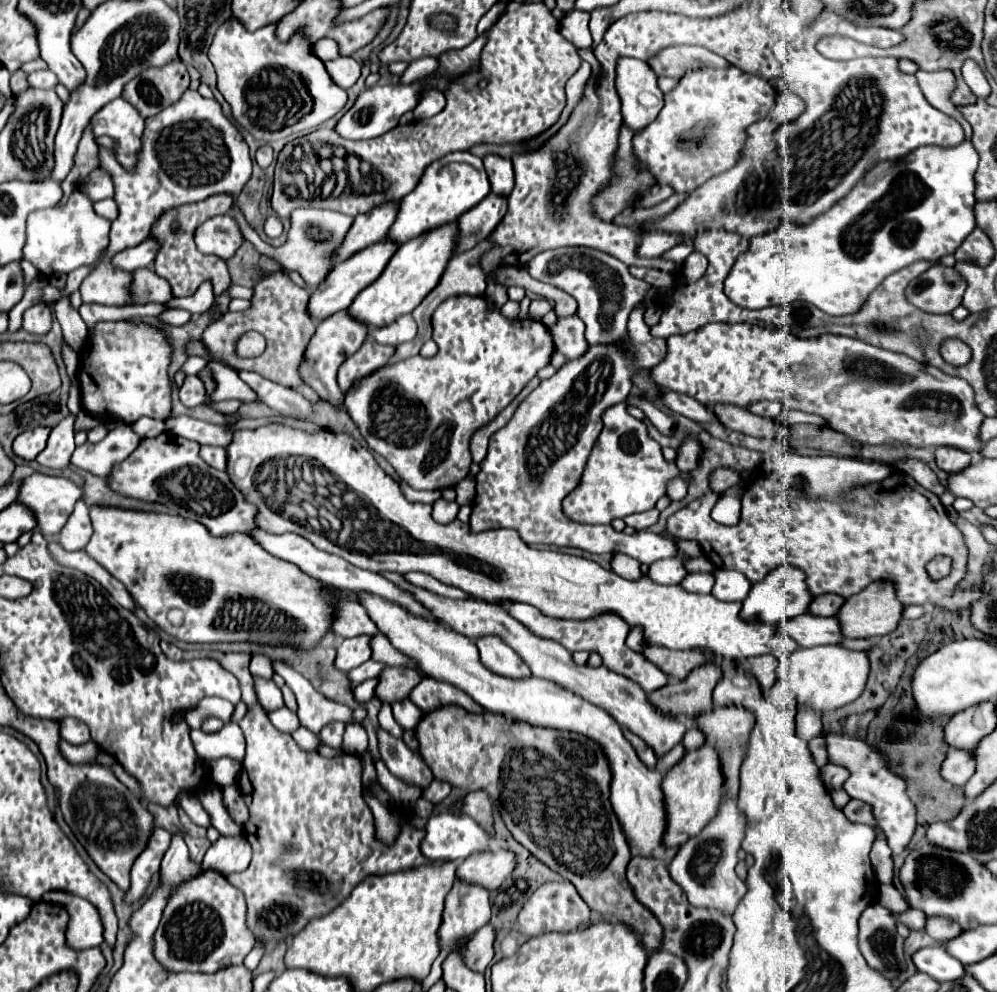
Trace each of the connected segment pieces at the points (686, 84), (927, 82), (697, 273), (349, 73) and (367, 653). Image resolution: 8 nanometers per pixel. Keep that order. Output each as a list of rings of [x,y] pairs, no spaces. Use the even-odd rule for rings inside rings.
[[[728,65],[722,69],[700,67],[682,75],[676,87],[664,95],[664,107],[656,121],[648,125],[644,131],[634,135],[634,153],[636,157],[648,165],[658,183],[666,183],[674,187],[676,193],[694,191],[710,177],[730,169],[740,155],[740,149],[746,141],[746,127],[764,119],[776,101],[776,89],[758,75],[744,73],[742,69]]]
[[[948,69],[936,71],[936,73],[918,71],[918,73],[916,73],[916,79],[918,79],[918,85],[920,85],[926,101],[928,101],[934,109],[938,109],[938,111],[954,117],[954,119],[964,127],[965,139],[970,140],[972,137],[971,125],[960,115],[958,107],[950,101],[952,91],[956,89],[956,81],[954,81],[952,71],[948,71]]]
[[[694,251],[686,261],[684,261],[684,267],[682,267],[682,275],[686,277],[688,283],[694,283],[696,279],[700,279],[704,275],[708,267],[708,259],[704,259],[702,253]]]
[[[338,57],[334,61],[326,61],[326,69],[342,89],[350,89],[358,81],[362,65],[352,57]]]
[[[358,635],[352,639],[344,639],[338,647],[336,665],[342,671],[350,671],[360,663],[366,663],[372,657],[372,647],[368,647],[368,635]]]

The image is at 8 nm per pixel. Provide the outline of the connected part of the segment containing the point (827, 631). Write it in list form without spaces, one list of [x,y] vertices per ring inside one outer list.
[[[810,613],[780,623],[778,635],[790,635],[800,647],[838,645],[844,639],[836,617],[814,617]]]

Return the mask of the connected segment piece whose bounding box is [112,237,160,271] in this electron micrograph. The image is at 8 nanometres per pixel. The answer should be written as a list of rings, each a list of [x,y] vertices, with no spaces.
[[[150,237],[144,243],[118,253],[112,263],[124,271],[136,271],[140,267],[152,267],[158,249],[160,249],[160,243],[154,237]]]

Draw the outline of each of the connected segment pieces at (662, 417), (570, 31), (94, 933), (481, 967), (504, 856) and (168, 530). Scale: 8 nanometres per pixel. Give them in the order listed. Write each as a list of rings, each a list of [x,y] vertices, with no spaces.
[[[634,395],[628,397],[628,403],[640,407],[640,409],[646,413],[646,417],[652,421],[652,425],[654,425],[662,435],[668,437],[668,435],[674,433],[674,421],[672,421],[666,413],[662,413],[660,409],[656,409],[652,403],[648,403],[648,401],[644,401],[644,399],[638,399],[638,397],[634,397]]]
[[[572,9],[560,21],[560,33],[570,43],[574,43],[578,49],[590,49],[592,47],[592,35],[588,31],[588,21],[590,21],[590,13]]]
[[[50,891],[44,895],[44,901],[58,903],[70,913],[68,923],[68,945],[76,950],[90,947],[100,947],[104,941],[104,925],[100,919],[100,913],[96,913],[96,907],[80,897],[62,893],[62,891]]]
[[[486,923],[468,941],[468,945],[464,949],[464,961],[466,961],[466,965],[472,971],[476,971],[476,973],[484,973],[486,971],[486,967],[490,965],[490,961],[494,957],[494,953],[492,953],[494,939],[496,939],[496,931],[492,931],[492,925]]]
[[[508,849],[480,851],[468,855],[460,865],[456,875],[468,883],[480,883],[486,889],[496,889],[514,871],[516,855]]]
[[[92,507],[94,535],[86,553],[112,573],[146,615],[168,635],[186,643],[256,641],[270,645],[294,645],[312,649],[330,629],[334,605],[328,599],[328,585],[304,575],[292,563],[274,559],[248,535],[212,537],[202,523],[166,513],[138,513],[124,509]]]

